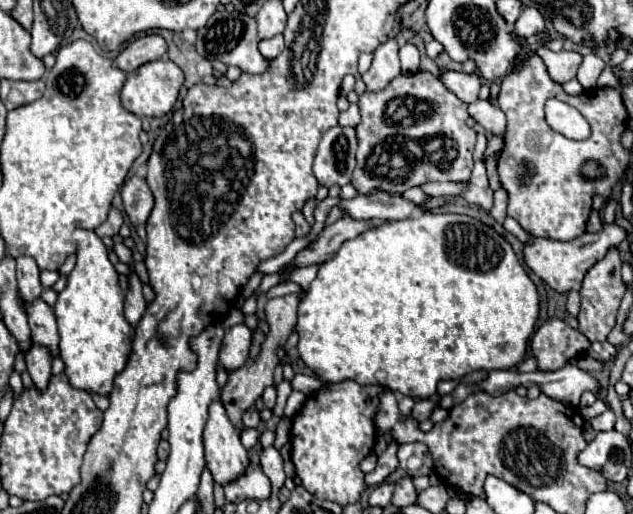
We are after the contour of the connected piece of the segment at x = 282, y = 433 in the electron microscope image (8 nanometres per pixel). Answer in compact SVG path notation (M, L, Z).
M283 417L277 425L277 439L273 443L275 449L281 449L281 445L285 445L289 441L289 427L291 427L291 421L287 417Z

